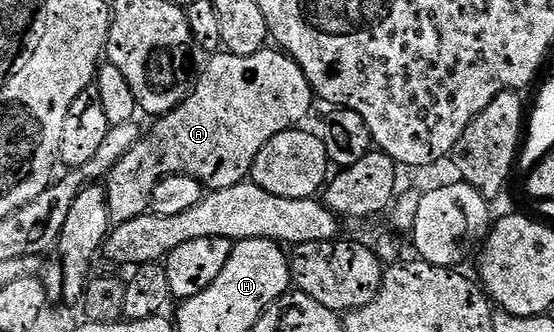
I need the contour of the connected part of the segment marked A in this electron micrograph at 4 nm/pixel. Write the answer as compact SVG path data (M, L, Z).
M266 47L253 55L237 55L228 51L210 56L205 70L200 70L192 91L169 113L162 113L156 118L139 143L115 163L115 167L104 182L109 219L114 226L127 223L150 212L152 195L156 185L165 177L191 176L206 190L212 191L223 187L235 187L246 180L252 171L255 157L267 143L281 132L300 126L305 116L313 109L315 94L309 85L307 75L288 53L276 48Z

